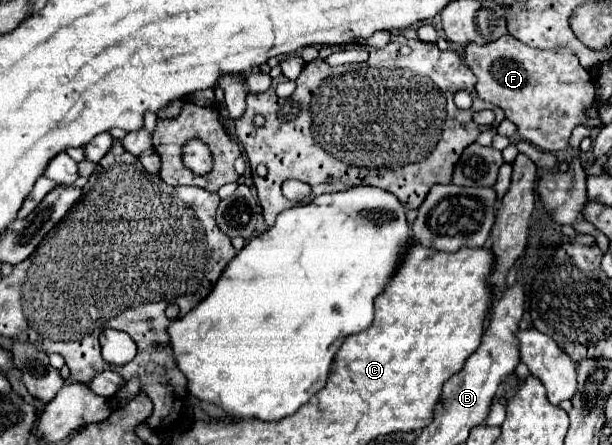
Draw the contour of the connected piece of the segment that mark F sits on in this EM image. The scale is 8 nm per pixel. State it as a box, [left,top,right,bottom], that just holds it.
[465,35,595,151]

